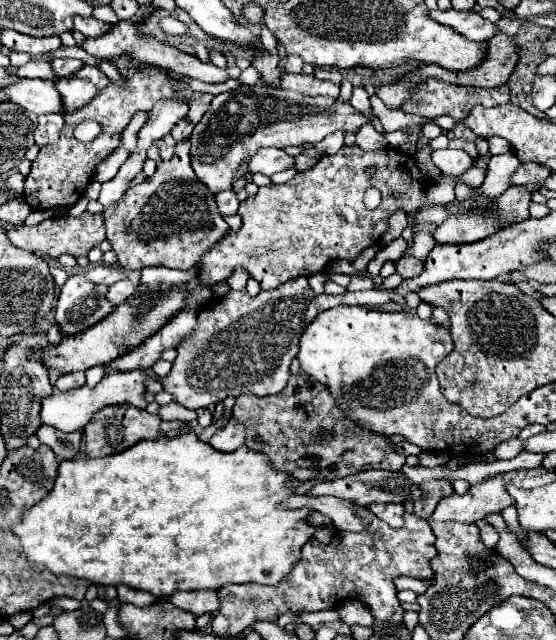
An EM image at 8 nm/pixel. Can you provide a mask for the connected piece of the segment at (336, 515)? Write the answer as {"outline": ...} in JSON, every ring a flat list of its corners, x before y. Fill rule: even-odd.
{"outline":[[289,495,279,507,283,509,315,509,327,515,337,529,343,531,363,531,367,521,353,515,353,505,337,497,309,497,309,495]]}

